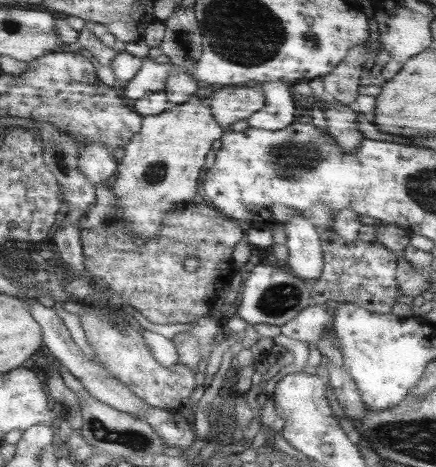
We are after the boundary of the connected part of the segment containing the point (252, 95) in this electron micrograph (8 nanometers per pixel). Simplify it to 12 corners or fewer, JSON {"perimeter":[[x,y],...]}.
{"perimeter":[[222,86],[204,102],[223,132],[261,109],[257,87]]}

